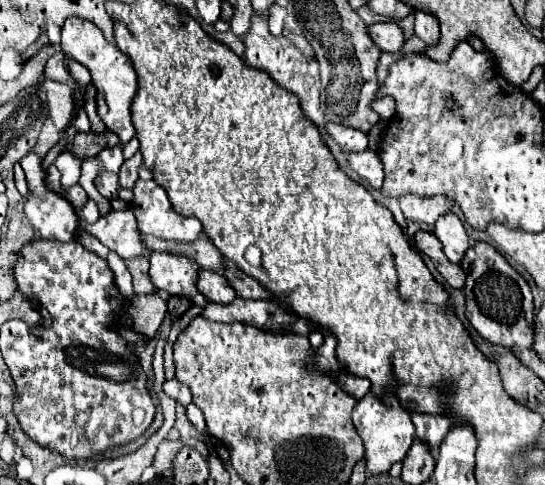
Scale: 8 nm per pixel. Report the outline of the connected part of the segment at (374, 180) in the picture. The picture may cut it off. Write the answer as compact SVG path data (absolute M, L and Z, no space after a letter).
M364 150L358 154L354 152L348 156L348 164L360 178L368 180L374 190L382 188L384 170L382 170L382 160L380 160L378 152L374 152L374 150Z

